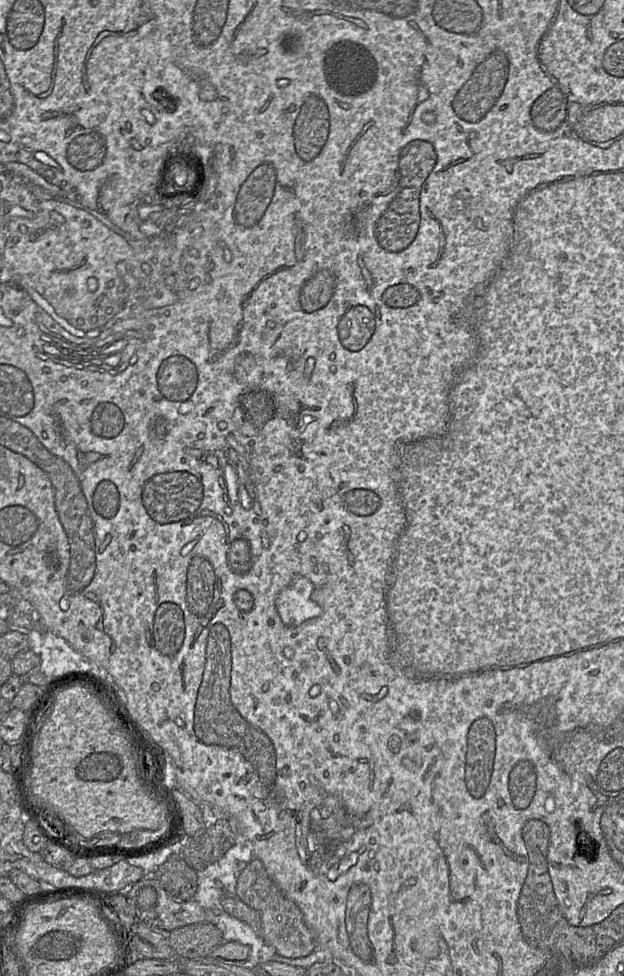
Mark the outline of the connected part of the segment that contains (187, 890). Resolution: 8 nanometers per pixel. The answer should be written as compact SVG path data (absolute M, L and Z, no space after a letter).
M176 854L155 869L154 878L176 901L189 901L197 891L197 872Z

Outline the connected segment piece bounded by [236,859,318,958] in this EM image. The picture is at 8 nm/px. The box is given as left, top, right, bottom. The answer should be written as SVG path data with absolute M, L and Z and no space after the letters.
M253 859L240 873L236 885L236 895L246 905L258 912L262 922L262 938L279 955L300 958L318 949L317 942L307 926L300 908L281 892L269 877L261 860Z

